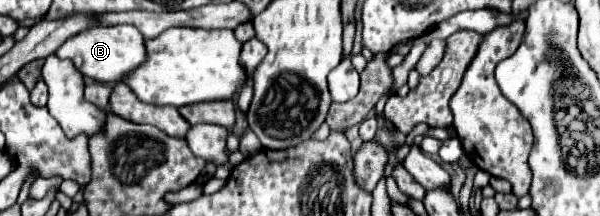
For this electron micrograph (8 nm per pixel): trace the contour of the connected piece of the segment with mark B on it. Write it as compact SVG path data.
M129 24L95 26L91 30L83 30L67 38L55 54L59 58L69 58L83 76L97 80L97 82L111 84L111 82L121 82L127 70L145 62L145 44L143 44L141 32L135 26L129 26Z

